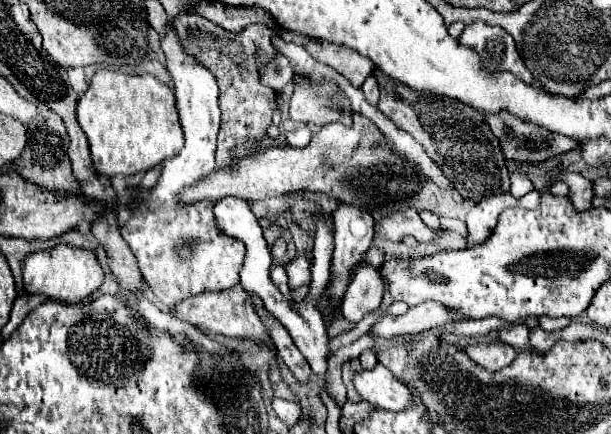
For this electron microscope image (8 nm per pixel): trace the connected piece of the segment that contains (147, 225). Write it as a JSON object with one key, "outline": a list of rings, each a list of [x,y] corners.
{"outline":[[[167,23],[165,35],[161,37],[161,49],[165,53],[165,65],[167,71],[171,73],[173,79],[173,89],[175,89],[175,105],[179,111],[181,127],[185,133],[185,145],[179,151],[179,155],[167,159],[163,163],[163,173],[157,181],[157,185],[151,189],[149,197],[145,199],[143,205],[133,209],[127,225],[121,229],[123,239],[131,247],[133,255],[137,257],[139,269],[143,273],[145,283],[151,287],[151,291],[157,295],[159,301],[163,301],[167,307],[175,307],[187,297],[201,295],[207,291],[225,291],[231,289],[239,283],[239,267],[243,265],[245,257],[245,247],[241,241],[227,237],[215,223],[213,217],[213,201],[197,201],[191,205],[181,205],[177,203],[177,193],[203,177],[211,175],[215,171],[215,143],[217,143],[217,131],[219,131],[219,105],[217,105],[217,81],[209,69],[205,69],[199,61],[195,61],[193,55],[187,55],[183,49],[175,29],[171,23]]]}

